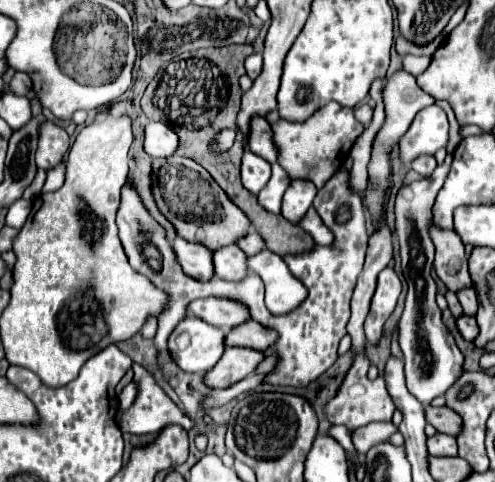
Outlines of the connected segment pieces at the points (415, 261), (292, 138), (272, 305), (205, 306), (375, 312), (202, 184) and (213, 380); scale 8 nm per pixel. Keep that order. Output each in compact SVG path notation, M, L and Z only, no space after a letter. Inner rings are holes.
M447 154L445 162L439 164L433 172L433 176L423 178L419 182L411 182L403 186L397 194L395 200L395 216L397 216L397 236L401 244L401 266L403 266L403 276L407 280L409 292L405 300L405 310L399 320L399 346L403 352L403 362L405 362L405 380L407 380L407 390L423 404L431 404L433 398L443 396L445 390L461 376L463 372L463 354L459 352L453 336L445 328L441 320L441 310L435 304L435 280L431 278L431 268L433 268L433 242L429 238L429 222L431 222L431 208L435 202L437 192L441 190L449 168L451 168L453 156ZM421 354L421 362L415 362L415 356Z
M337 102L325 104L305 122L287 122L279 118L275 124L271 124L271 128L273 142L279 146L277 162L281 168L285 168L291 178L311 180L317 188L323 188L323 184L343 166L345 156L363 132L363 126L355 120L353 110Z
M263 248L257 256L247 256L247 268L261 276L265 284L265 304L273 314L285 314L305 300L307 288L293 278L283 258L275 252Z
M203 298L203 300L193 300L187 306L187 312L205 320L207 324L213 324L217 328L231 330L233 326L249 320L249 310L233 300L225 298Z
M385 268L377 278L377 290L375 290L375 296L373 296L373 302L371 302L371 312L369 312L367 320L365 320L367 342L379 344L383 324L393 314L399 294L401 294L399 276L395 274L393 268Z
M177 154L165 160L153 160L153 198L159 212L173 224L175 232L189 240L215 250L225 244L235 244L251 228L247 216L227 198L209 172L189 158Z
M225 348L225 356L211 368L207 374L203 374L205 386L217 390L217 388L229 388L237 384L239 380L253 374L257 364L263 360L263 354L249 348Z

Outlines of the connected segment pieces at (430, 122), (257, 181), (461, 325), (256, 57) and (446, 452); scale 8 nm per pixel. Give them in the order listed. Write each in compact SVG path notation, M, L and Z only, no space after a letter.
M437 104L417 112L411 128L407 130L399 144L403 162L411 164L411 160L415 160L421 154L435 154L439 148L445 148L447 130L449 130L447 116Z
M245 150L241 160L241 182L251 194L259 194L271 176L271 164L257 154Z
M459 316L457 318L457 330L461 332L461 336L465 338L465 340L473 340L475 336L477 336L477 322L475 322L475 318L473 316Z
M251 54L247 60L245 60L245 68L247 68L247 74L255 80L261 72L261 54Z
M435 434L427 438L427 448L431 456L457 456L455 436L449 434Z

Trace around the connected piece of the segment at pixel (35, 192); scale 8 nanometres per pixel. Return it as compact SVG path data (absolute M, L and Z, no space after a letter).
M37 170L37 176L35 176L33 182L24 190L23 198L25 198L25 200L37 198L37 196L41 194L43 182L45 182L45 170Z

